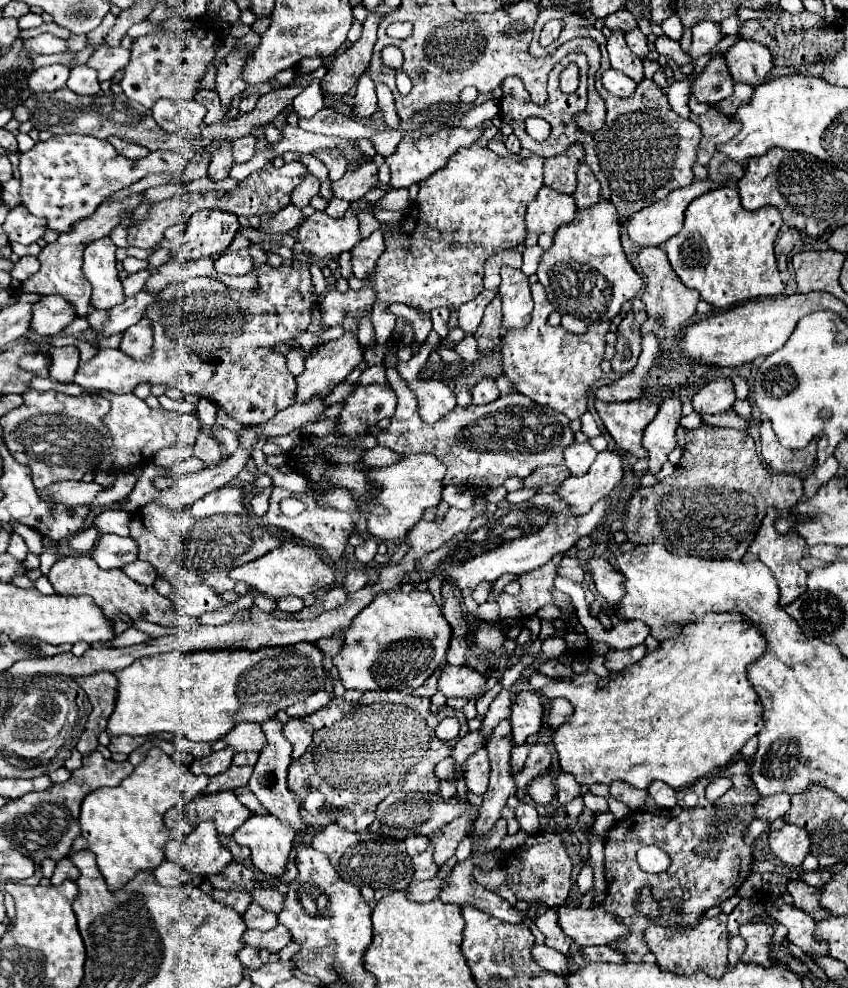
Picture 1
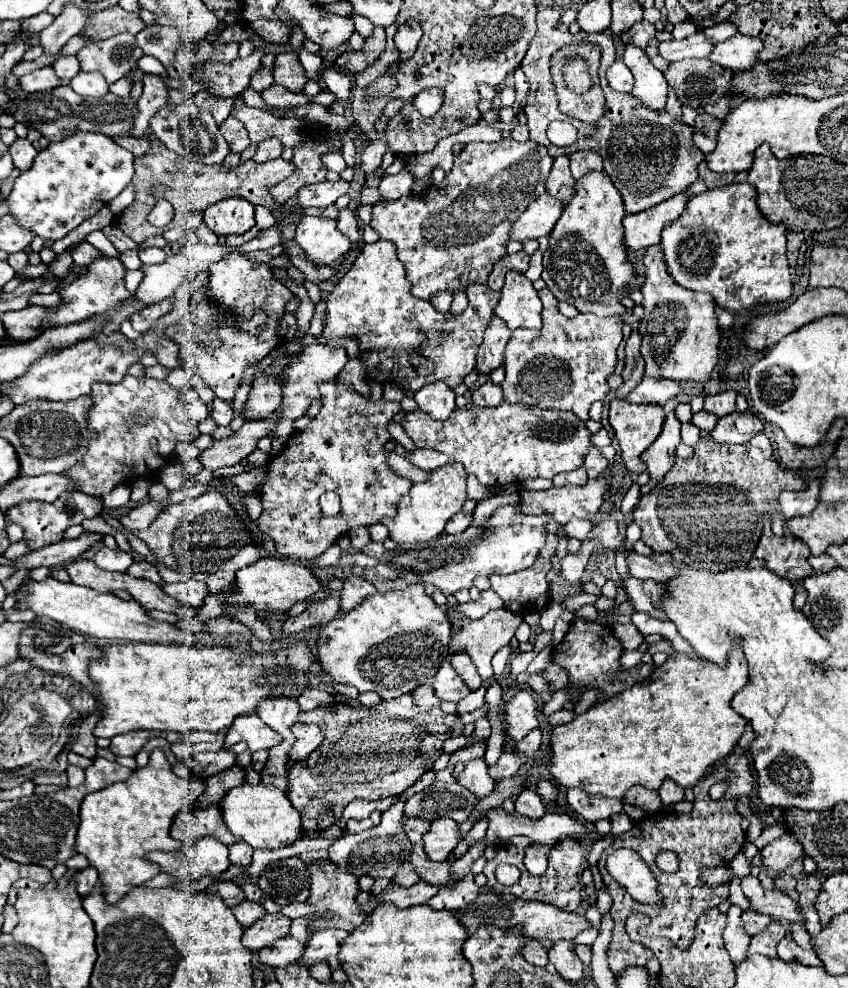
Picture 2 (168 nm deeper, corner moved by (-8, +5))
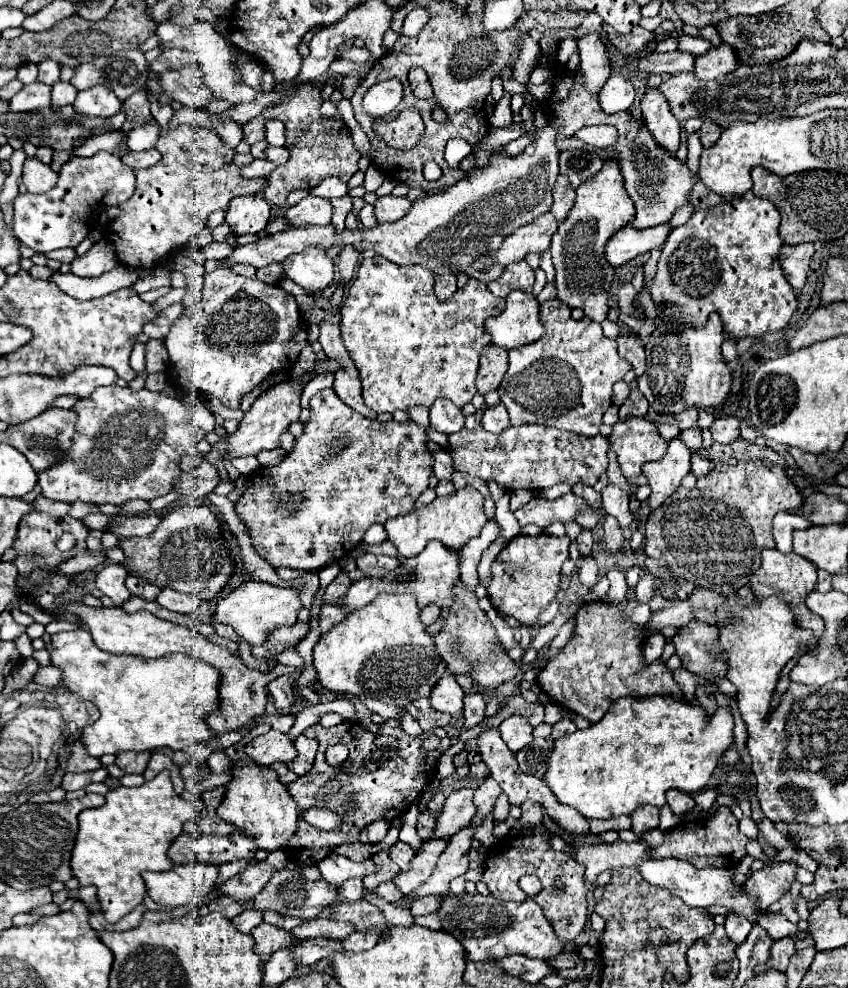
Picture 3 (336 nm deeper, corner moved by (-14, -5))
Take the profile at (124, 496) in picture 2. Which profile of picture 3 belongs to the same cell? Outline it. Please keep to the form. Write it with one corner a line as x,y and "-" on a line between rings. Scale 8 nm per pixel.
75,502
75,504
71,504
71,510
69,510
69,514
71,514
73,518
79,518
79,520
83,520
87,514
97,514
97,512
99,512
97,506
83,504
83,502

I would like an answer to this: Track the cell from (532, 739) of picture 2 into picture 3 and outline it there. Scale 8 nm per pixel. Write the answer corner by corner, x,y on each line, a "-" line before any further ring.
535,738
527,748
519,750
515,756
517,756
521,772
535,774
539,778
545,776
547,760
549,760
549,744
545,738

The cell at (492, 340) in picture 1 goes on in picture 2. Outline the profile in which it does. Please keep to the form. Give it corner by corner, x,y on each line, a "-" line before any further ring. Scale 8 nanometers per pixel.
493,316
489,328
485,330
483,344
479,346
479,352
477,352
477,362
475,362
477,374
493,372
503,364
503,350
509,338
511,338
511,330
497,316

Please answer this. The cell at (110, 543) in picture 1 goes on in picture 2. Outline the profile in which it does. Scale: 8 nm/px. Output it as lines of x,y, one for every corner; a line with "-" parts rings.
101,546
99,552
95,554
95,560
93,560
99,568
103,570
111,570
111,572
125,572
131,564
133,564
133,558
131,554
123,552
123,550
111,550
107,546

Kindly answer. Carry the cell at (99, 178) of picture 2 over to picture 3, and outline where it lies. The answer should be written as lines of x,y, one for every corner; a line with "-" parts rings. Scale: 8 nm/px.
97,152
91,158
69,158
59,172
59,180
51,192
19,194
13,204
13,234
21,244
35,252
53,252
61,248
77,248
89,234
95,216
111,206
119,206
133,196
135,172
121,162
117,154

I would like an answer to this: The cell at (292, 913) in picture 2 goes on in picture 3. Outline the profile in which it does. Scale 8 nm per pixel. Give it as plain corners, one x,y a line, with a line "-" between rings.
313,918
305,920
299,926
291,930
291,934
299,940
309,938
309,936
321,936
321,938
333,938
333,940
343,940
349,934
355,932
355,926
351,922
341,922
341,920
331,920
331,918

